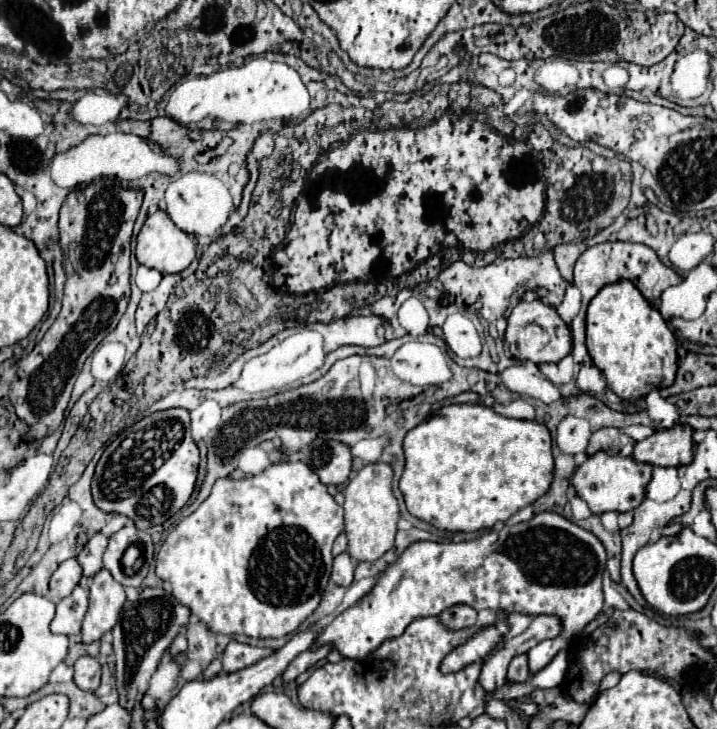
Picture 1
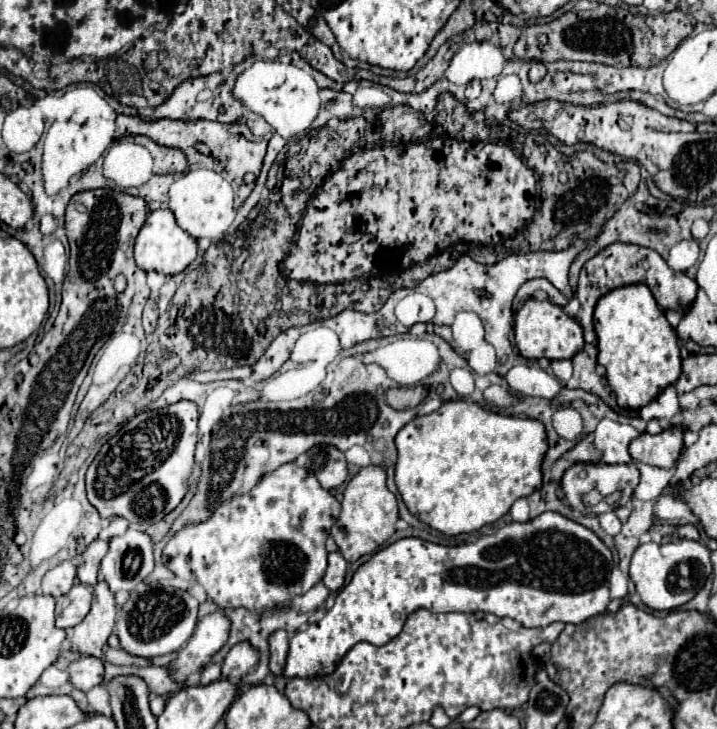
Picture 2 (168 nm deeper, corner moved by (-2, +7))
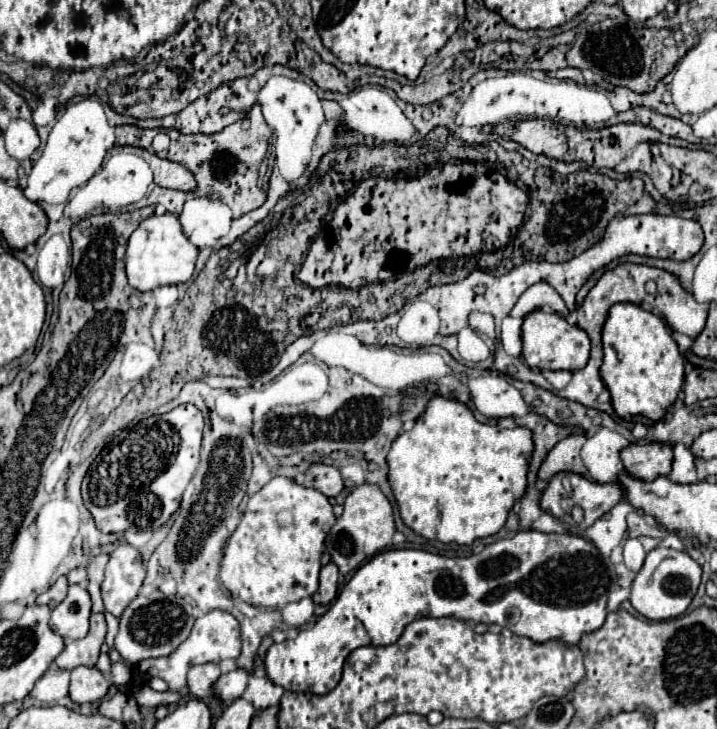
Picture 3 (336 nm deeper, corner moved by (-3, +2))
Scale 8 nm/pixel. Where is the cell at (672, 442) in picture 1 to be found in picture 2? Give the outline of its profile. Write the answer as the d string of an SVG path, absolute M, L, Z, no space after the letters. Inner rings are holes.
M670 427L658 435L642 433L630 443L630 455L634 461L670 469L678 461L684 449L684 429Z

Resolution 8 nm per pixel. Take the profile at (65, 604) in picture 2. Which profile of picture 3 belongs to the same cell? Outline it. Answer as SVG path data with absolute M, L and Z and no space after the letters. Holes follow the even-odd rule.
M79 584L69 586L67 598L51 612L51 630L63 636L65 640L83 638L89 630L89 614L91 614L91 598L87 590Z

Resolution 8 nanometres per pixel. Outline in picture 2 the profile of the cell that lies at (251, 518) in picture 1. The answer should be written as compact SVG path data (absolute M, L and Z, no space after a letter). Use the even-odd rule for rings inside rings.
M296 461L284 463L266 475L250 493L222 501L202 523L188 523L164 547L162 563L188 585L202 585L208 599L220 609L244 607L256 615L272 613L280 603L310 591L326 573L326 539L340 515L340 501L326 491L310 471Z

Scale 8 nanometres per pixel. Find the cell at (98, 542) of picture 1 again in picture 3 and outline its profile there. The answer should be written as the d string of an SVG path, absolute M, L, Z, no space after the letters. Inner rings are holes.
M99 554L99 556L91 558L91 562L87 564L87 592L93 602L93 612L105 610L103 600L101 600L101 582L103 582L103 572L105 572L107 560L109 560L107 554Z

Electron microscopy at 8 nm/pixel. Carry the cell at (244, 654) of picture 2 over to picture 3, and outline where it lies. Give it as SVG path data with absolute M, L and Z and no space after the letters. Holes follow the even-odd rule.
M239 668L239 670L233 670L229 674L223 674L219 676L219 680L213 684L213 694L223 700L225 704L241 698L241 694L245 692L245 686L247 686L247 680L249 680L249 674L247 670Z

